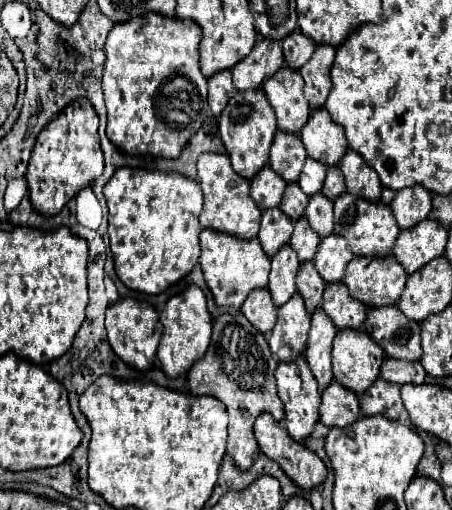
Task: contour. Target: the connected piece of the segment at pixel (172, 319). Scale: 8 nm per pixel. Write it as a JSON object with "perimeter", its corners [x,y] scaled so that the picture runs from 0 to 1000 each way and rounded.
{"perimeter":[[[423,557],[400,576],[374,584],[365,604],[356,608],[356,635],[361,635],[361,663],[352,671],[347,702],[356,710],[356,725],[374,741],[392,741],[392,737],[409,733],[423,722],[423,714],[454,694],[454,686],[462,678],[467,616],[458,612],[454,576],[445,573],[445,565]]]}

